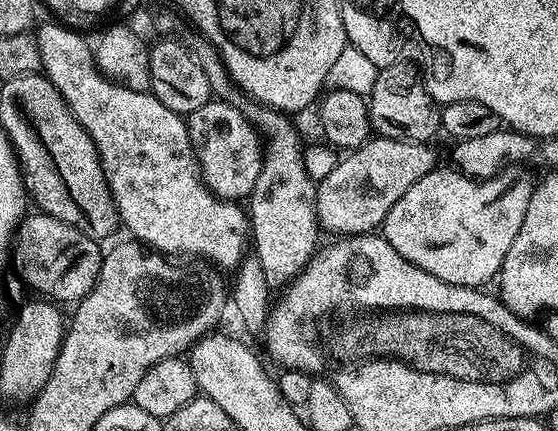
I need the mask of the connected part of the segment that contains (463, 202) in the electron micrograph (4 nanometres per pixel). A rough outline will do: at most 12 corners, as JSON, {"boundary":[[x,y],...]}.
{"boundary":[[435,168],[380,233],[449,285],[501,274],[535,182]]}

